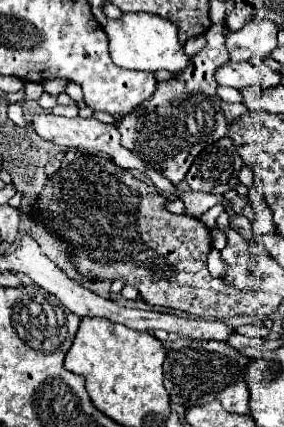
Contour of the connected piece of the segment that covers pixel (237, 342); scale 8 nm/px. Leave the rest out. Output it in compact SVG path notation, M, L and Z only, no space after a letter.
M234 333L228 343L234 347L234 349L242 349L242 347L262 347L266 341L264 339L250 339L250 337L244 337L244 335L238 335Z

